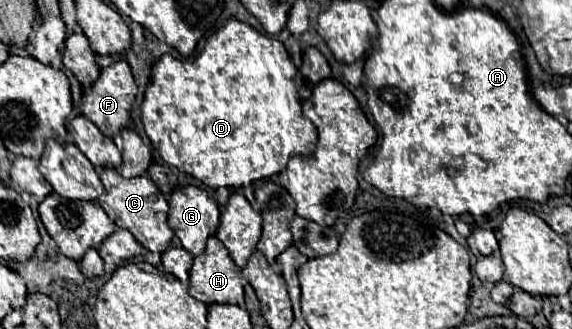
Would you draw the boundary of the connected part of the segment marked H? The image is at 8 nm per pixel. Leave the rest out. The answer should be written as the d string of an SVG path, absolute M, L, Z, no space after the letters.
M209 237L207 249L199 257L193 259L189 281L191 281L189 295L205 305L215 305L215 303L233 303L233 305L241 305L241 307L245 305L241 269L233 263L233 259L229 257L229 251L217 237Z

